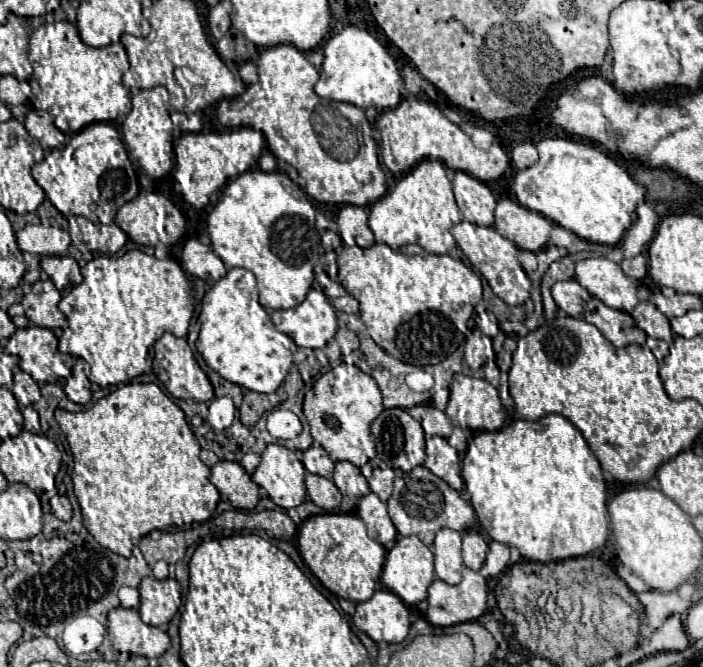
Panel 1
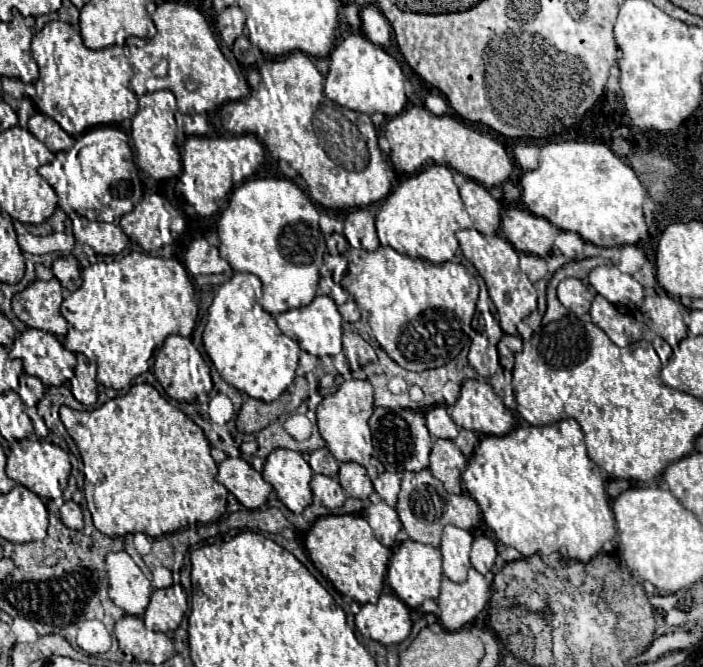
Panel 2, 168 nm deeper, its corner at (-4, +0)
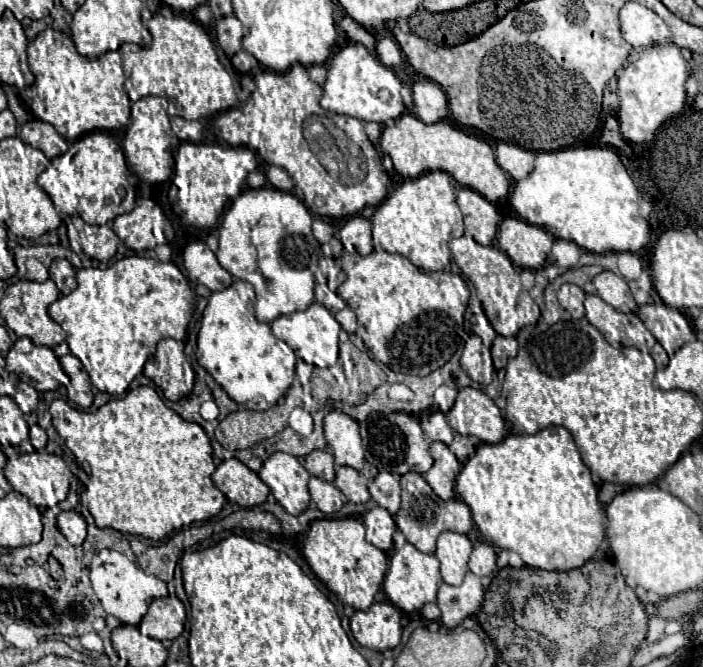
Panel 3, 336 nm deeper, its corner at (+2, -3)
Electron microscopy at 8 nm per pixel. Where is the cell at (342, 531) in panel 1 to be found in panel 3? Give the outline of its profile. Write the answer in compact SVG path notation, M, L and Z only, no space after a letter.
M322 518L314 520L304 542L304 558L308 560L314 574L348 606L354 610L368 610L378 594L388 558L382 550L366 540L366 528L354 518Z

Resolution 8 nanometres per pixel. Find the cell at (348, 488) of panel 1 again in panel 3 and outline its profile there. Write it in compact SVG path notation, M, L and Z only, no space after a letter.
M348 466L336 468L336 480L334 480L334 484L354 504L362 504L362 502L370 500L366 478L364 478L364 474L360 474L354 468L348 468Z

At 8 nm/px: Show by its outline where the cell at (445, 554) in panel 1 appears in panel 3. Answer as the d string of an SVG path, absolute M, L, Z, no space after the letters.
M442 532L438 536L436 558L440 560L442 580L450 586L458 586L468 572L468 558L472 554L472 542L458 532Z

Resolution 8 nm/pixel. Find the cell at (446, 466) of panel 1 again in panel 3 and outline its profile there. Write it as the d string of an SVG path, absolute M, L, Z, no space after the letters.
M432 442L430 454L434 458L434 466L422 476L442 500L450 500L454 498L454 482L456 482L456 476L460 474L462 464L442 442Z

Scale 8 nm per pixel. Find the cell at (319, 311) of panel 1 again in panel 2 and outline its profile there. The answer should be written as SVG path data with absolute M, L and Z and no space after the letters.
M326 295L314 297L314 301L306 307L280 313L276 323L282 329L282 333L286 333L288 337L294 337L294 341L298 341L298 345L310 355L316 355L316 357L330 355L332 357L342 351L342 315L338 313L336 303Z

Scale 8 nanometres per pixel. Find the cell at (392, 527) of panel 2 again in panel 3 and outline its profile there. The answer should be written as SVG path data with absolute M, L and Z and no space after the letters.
M380 506L372 508L364 514L364 526L366 526L366 538L370 544L374 544L380 550L392 548L392 534L396 530L396 522L392 514Z

